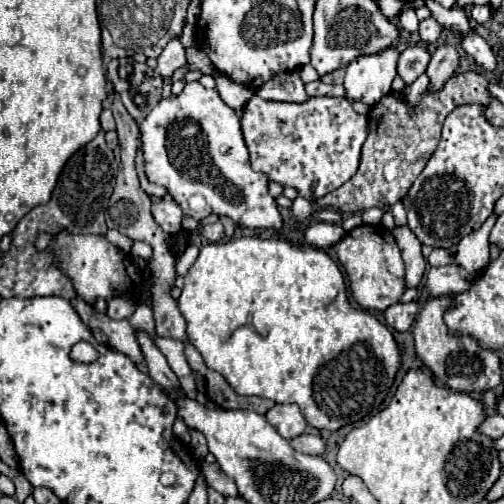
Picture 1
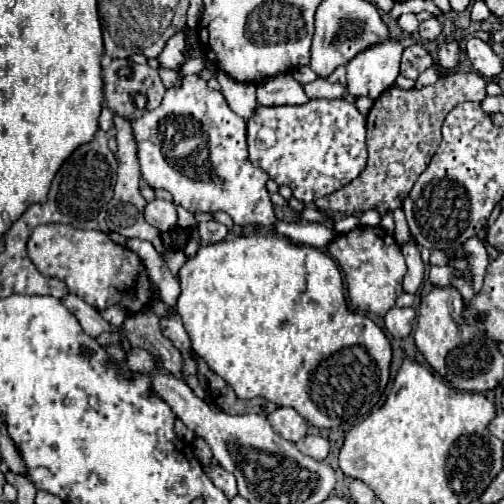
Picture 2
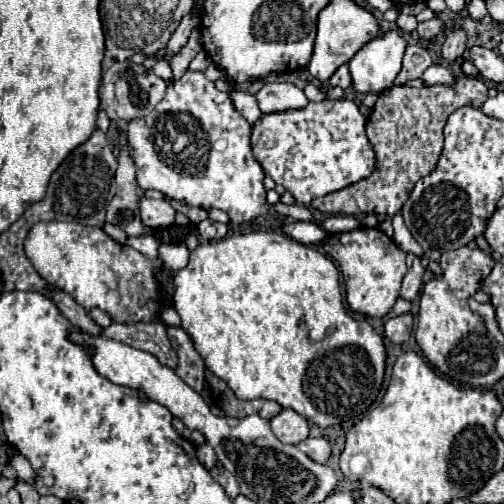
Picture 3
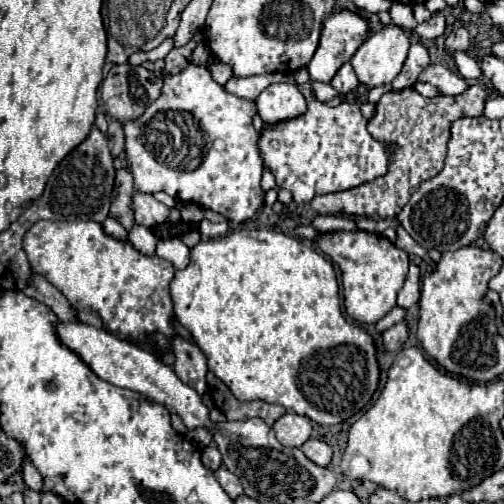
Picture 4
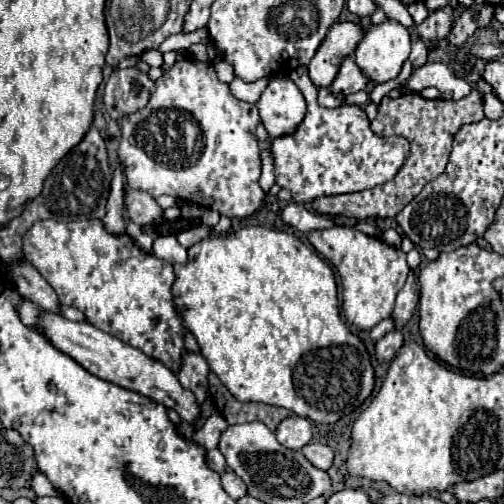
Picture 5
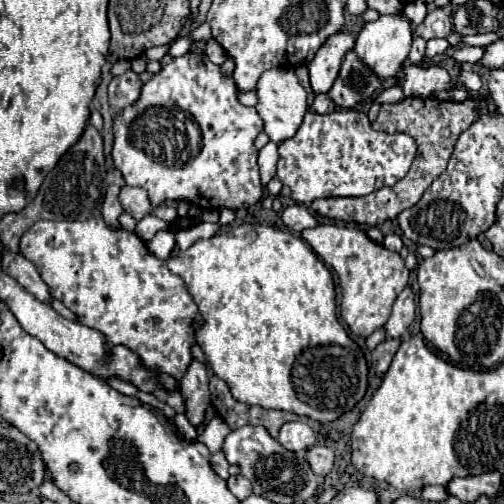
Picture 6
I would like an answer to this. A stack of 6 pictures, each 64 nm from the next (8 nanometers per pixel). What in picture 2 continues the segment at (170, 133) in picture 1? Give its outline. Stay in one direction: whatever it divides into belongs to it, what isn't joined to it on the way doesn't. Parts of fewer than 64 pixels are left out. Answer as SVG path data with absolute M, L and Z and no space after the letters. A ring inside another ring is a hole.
M186 76L182 78L180 88L170 88L166 90L162 104L142 116L140 120L132 122L134 128L134 138L138 144L138 160L142 168L142 180L144 184L152 188L164 188L172 194L174 202L182 208L186 208L192 214L202 214L202 212L226 212L234 224L248 226L248 224L258 224L258 226L275 226L277 233L284 235L291 240L304 245L316 248L324 248L338 236L338 232L326 224L320 222L295 222L288 223L278 221L274 214L274 204L270 202L270 194L266 190L266 180L268 174L260 168L254 168L248 160L248 148L246 148L246 120L240 118L230 110L226 104L222 92L210 90L206 86L206 80L198 76Z

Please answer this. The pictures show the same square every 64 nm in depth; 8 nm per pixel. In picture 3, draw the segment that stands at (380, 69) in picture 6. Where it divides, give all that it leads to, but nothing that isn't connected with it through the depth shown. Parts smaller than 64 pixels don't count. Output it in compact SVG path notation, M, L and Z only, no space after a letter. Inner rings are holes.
M396 30L382 34L360 48L348 62L352 90L360 94L380 94L390 88L400 72L404 50L406 40Z

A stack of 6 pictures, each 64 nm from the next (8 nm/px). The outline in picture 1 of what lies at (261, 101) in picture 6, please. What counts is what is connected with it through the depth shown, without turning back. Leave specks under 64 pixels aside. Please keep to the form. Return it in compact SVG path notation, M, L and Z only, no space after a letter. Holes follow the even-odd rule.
M284 72L270 78L262 88L258 88L256 94L264 100L278 100L278 102L306 102L308 100L304 82L300 80L298 72Z

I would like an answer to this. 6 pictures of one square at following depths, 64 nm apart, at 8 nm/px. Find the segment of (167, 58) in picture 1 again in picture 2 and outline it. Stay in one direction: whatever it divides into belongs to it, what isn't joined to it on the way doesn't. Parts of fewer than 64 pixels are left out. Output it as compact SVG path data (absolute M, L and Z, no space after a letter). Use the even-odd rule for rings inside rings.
M184 30L178 32L176 36L172 36L168 40L168 44L164 46L162 54L158 56L158 62L162 68L168 68L168 70L180 70L180 66L188 60L186 56L186 44L184 44Z

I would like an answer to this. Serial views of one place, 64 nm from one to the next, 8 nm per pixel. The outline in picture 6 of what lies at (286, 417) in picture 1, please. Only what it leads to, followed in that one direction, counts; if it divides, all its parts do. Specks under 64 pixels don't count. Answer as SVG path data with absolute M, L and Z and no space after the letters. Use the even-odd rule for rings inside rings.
M296 420L296 422L288 422L288 424L284 424L284 426L280 428L278 442L280 442L286 450L302 452L302 450L308 450L310 446L314 446L316 436L314 436L314 430L312 430L306 422Z

